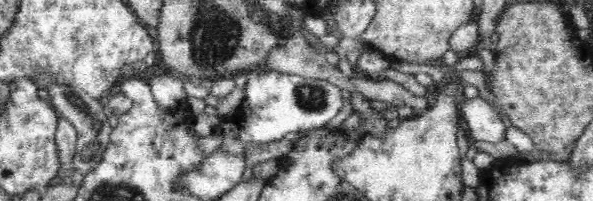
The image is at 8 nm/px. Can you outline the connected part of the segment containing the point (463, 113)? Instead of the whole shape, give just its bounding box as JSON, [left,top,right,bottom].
[457,95,506,143]

